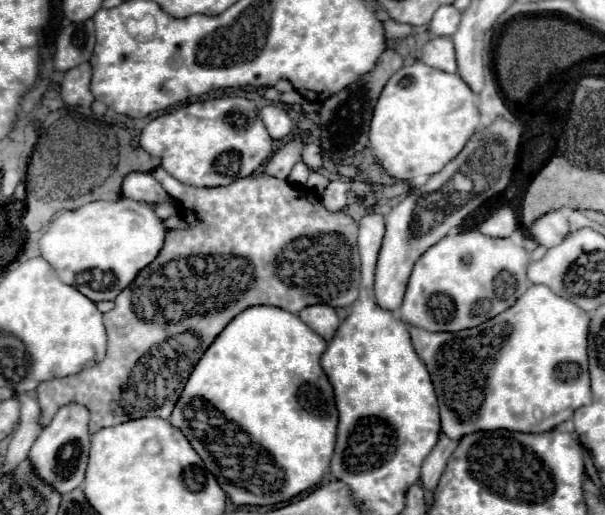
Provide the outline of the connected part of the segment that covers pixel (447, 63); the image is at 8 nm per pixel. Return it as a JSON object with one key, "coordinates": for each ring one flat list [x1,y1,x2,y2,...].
{"coordinates":[[433,38,423,46,421,60,443,72,457,72,455,48,451,38]]}

